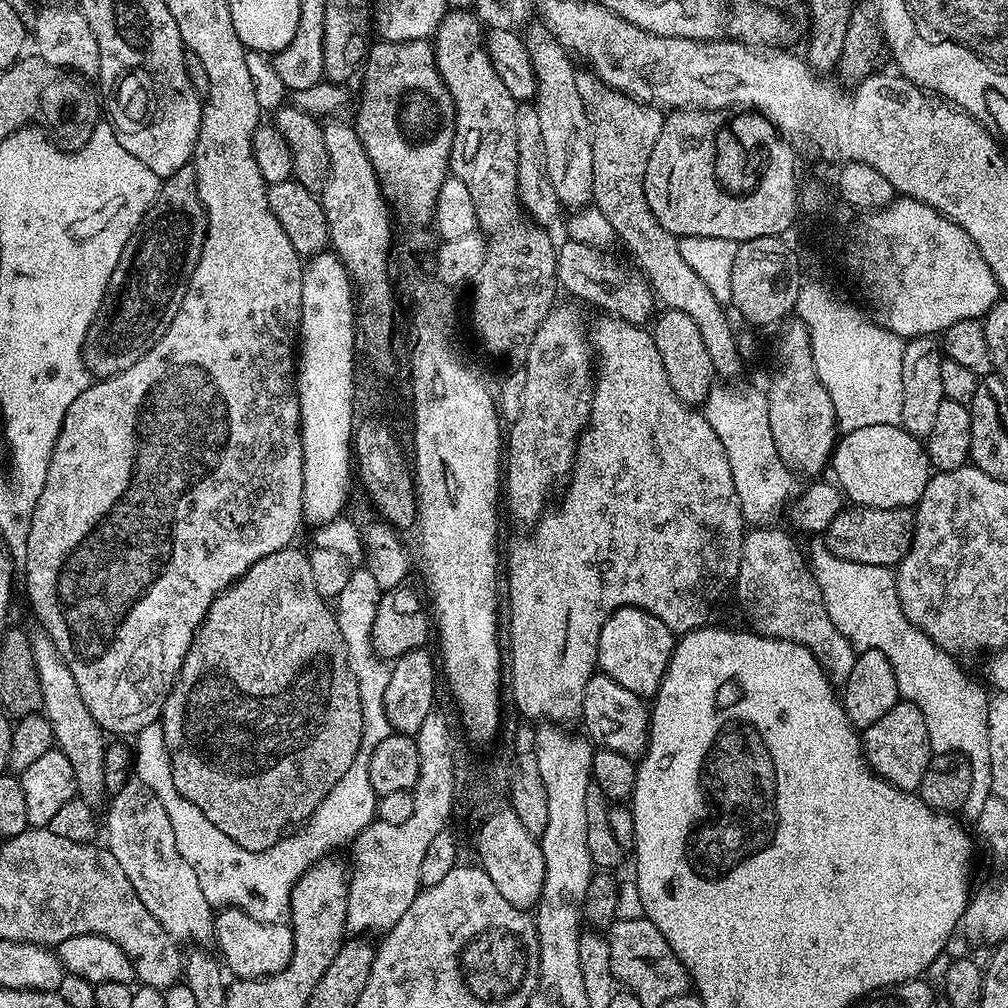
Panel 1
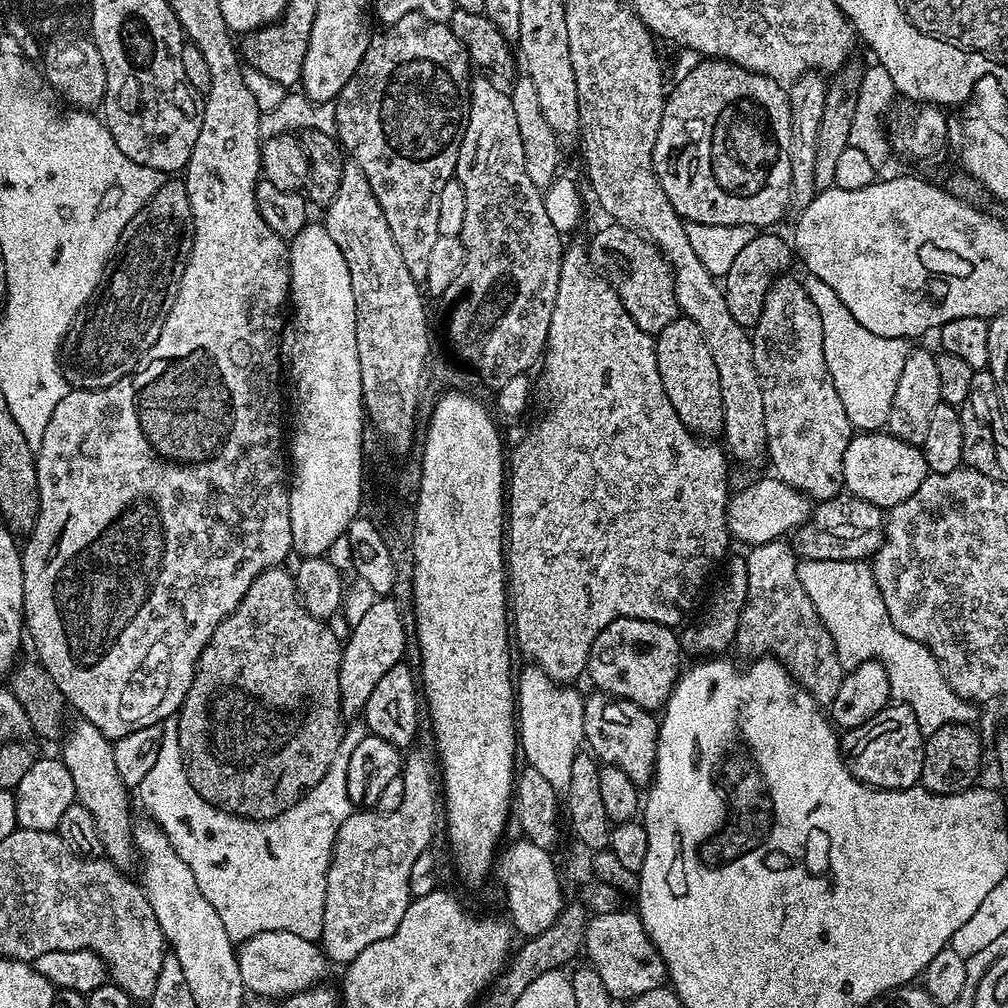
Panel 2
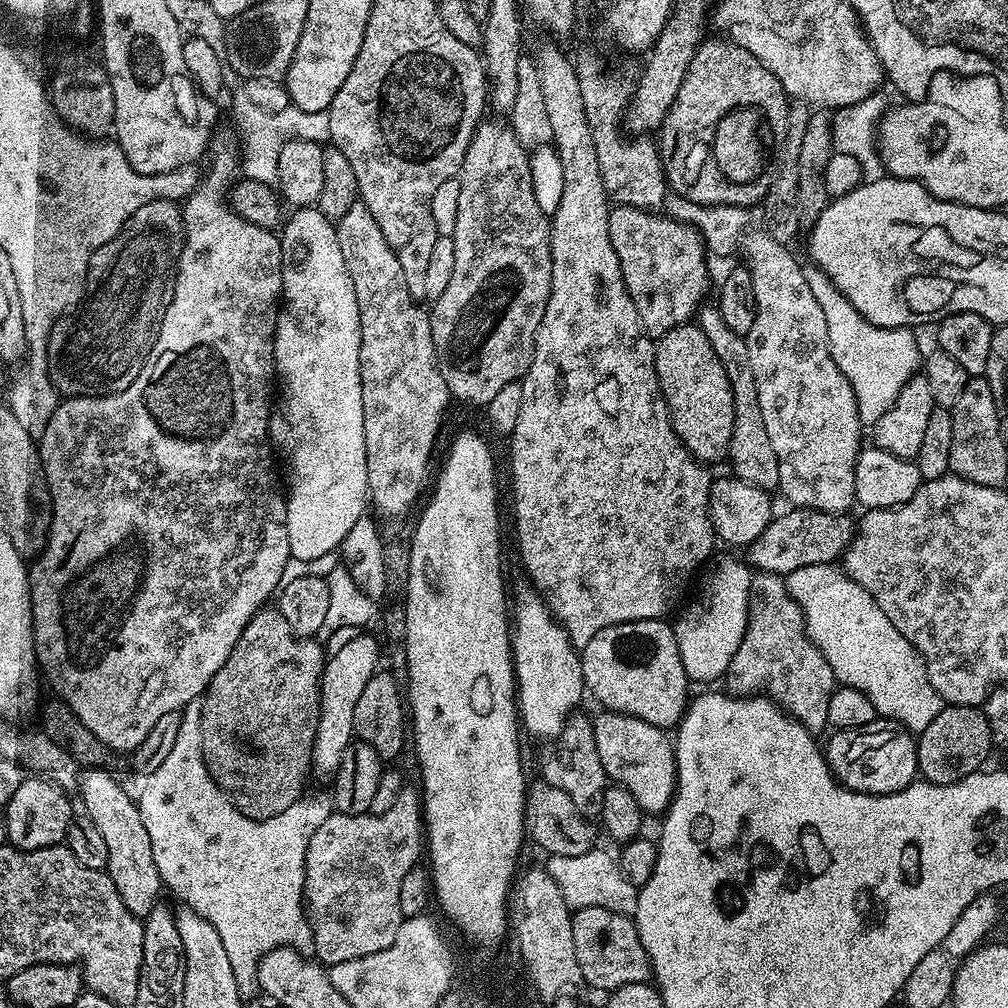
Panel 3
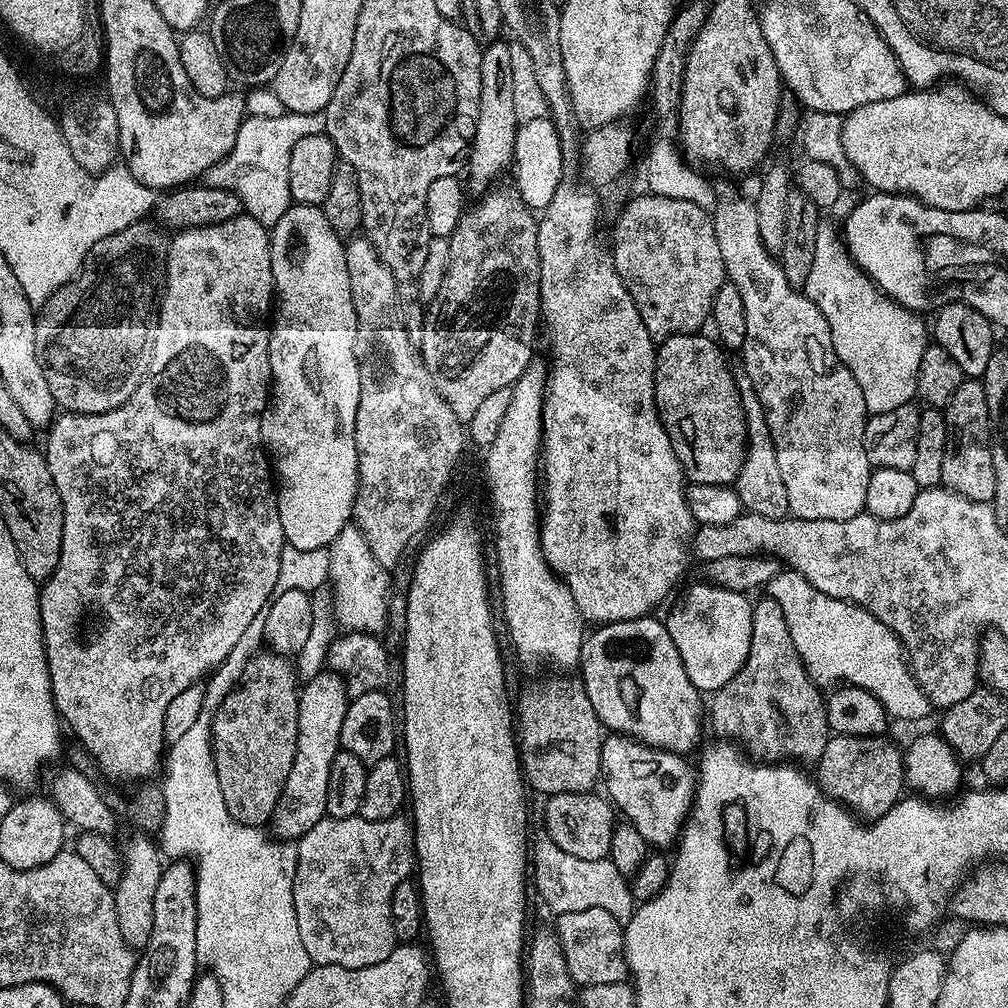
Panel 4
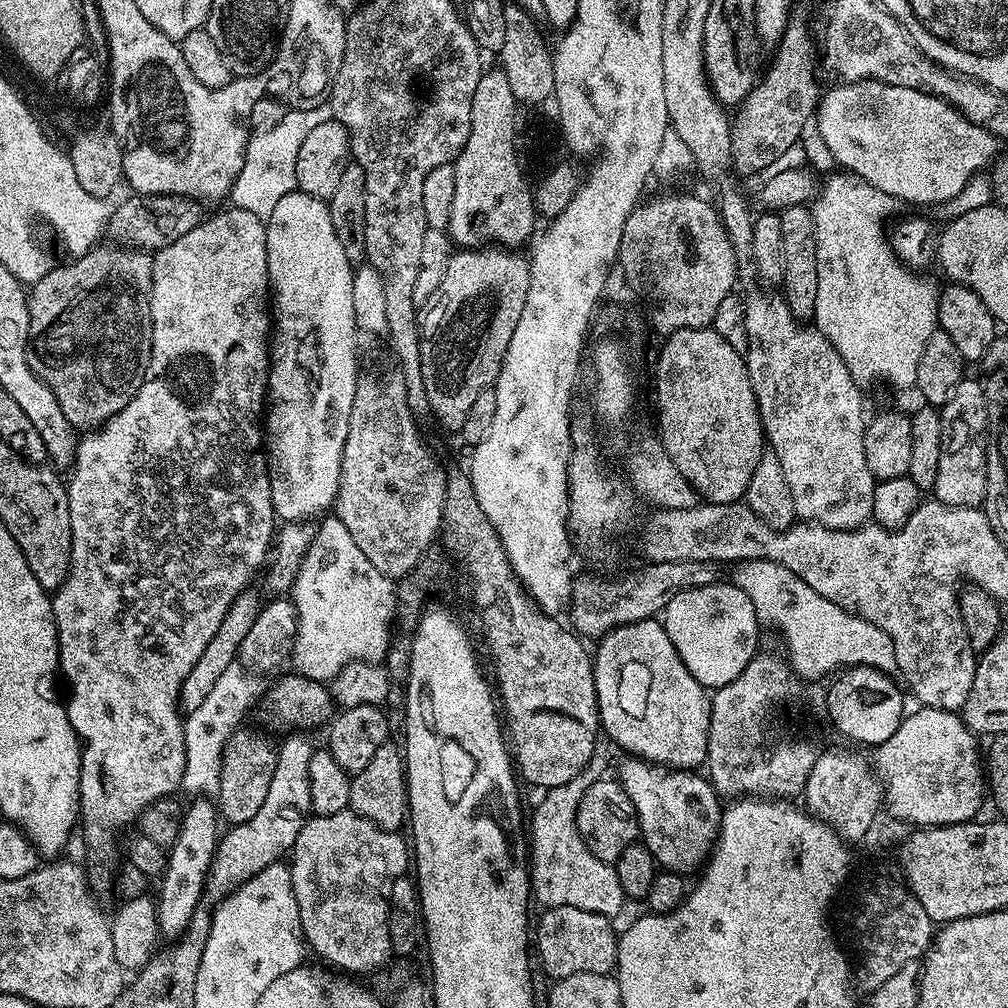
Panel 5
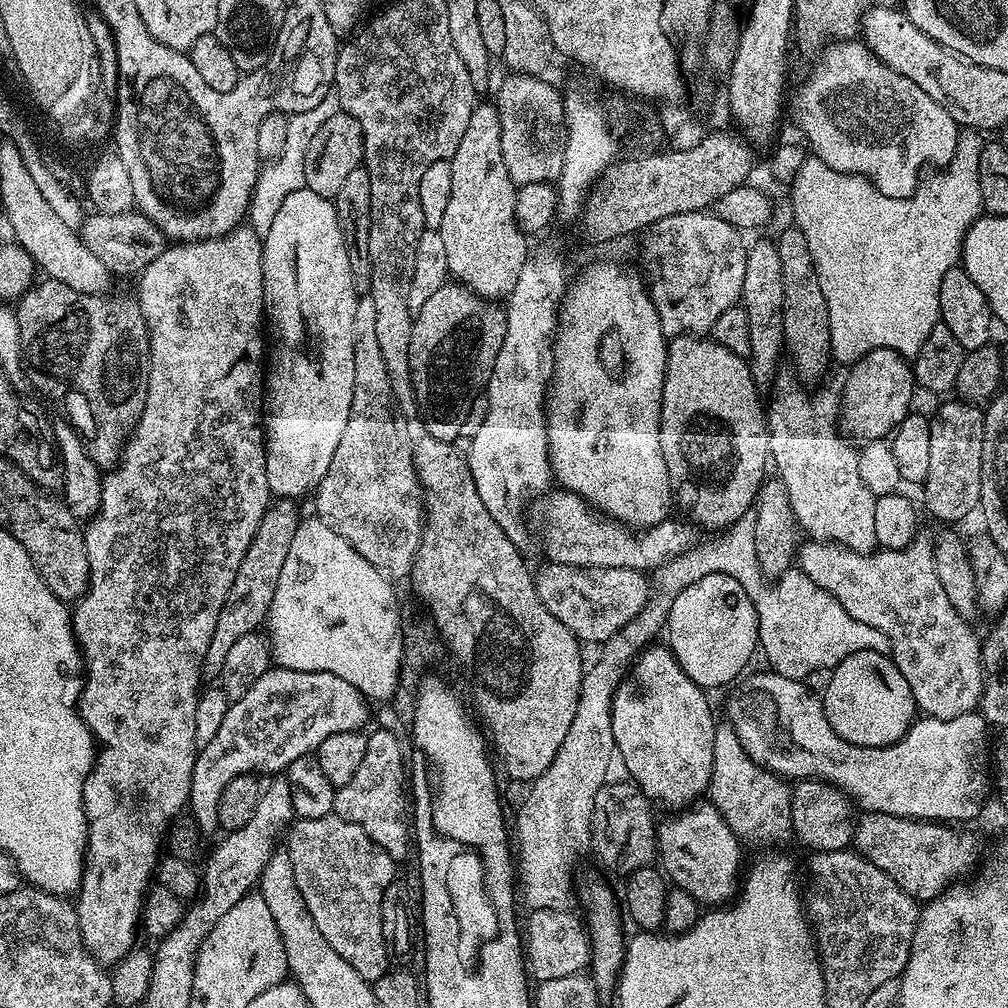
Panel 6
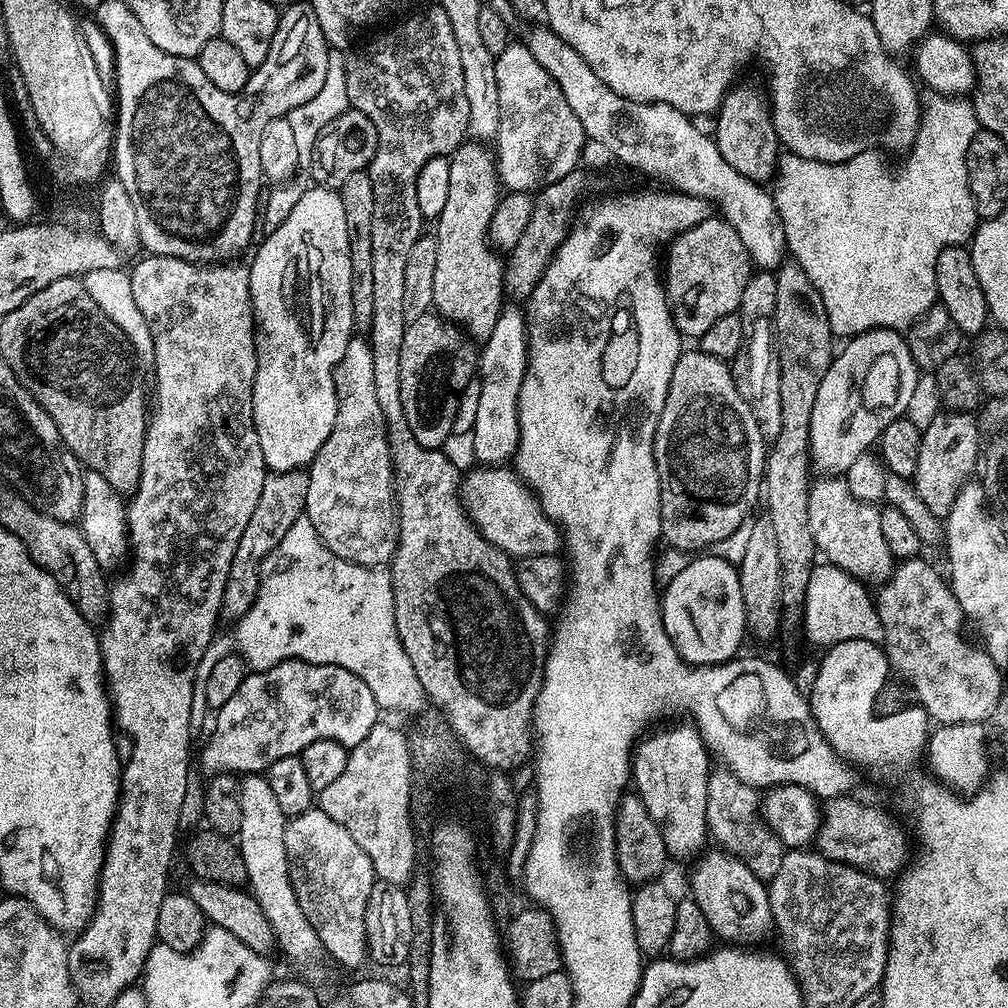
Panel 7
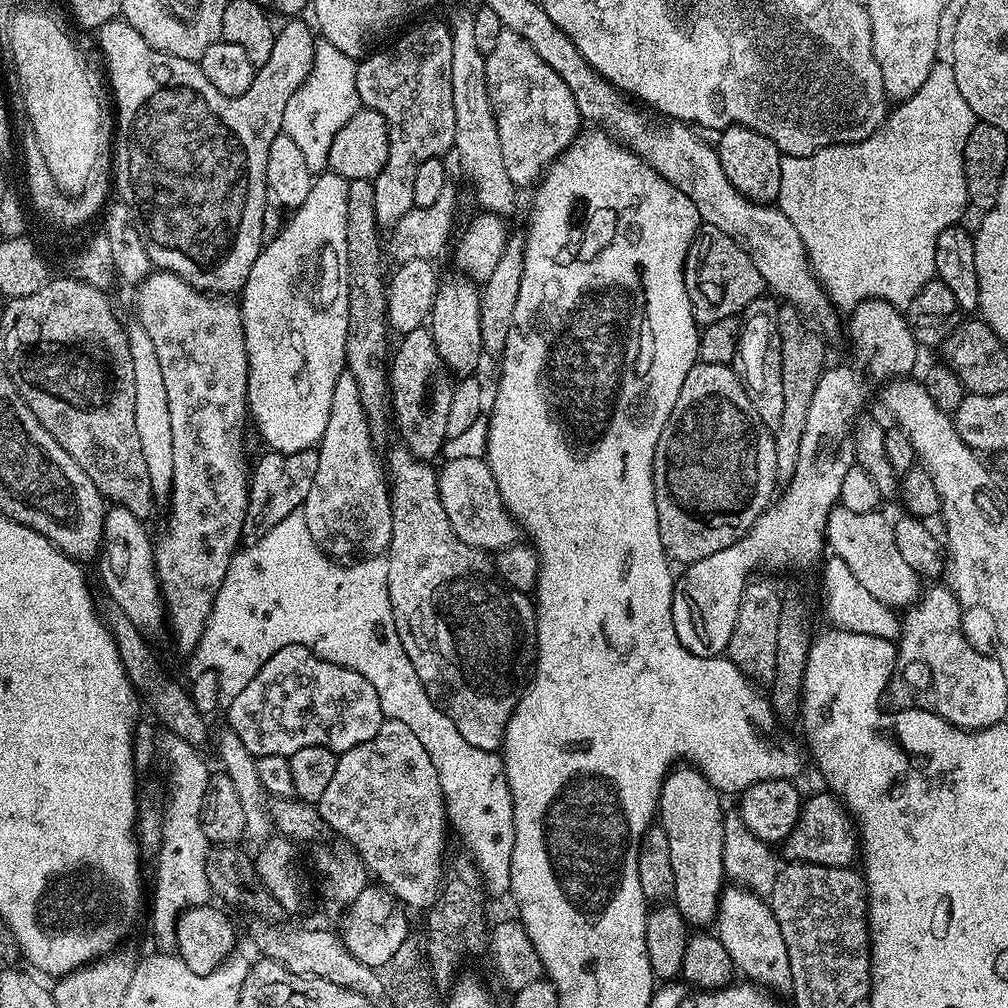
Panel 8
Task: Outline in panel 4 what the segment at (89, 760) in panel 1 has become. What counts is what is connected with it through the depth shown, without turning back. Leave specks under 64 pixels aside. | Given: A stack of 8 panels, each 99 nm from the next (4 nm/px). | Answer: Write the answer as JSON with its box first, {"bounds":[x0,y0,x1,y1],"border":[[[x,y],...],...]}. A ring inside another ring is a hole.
{"bounds":[114,830,165,950],"border":[[[139,830],[131,833],[125,844],[122,844],[122,878],[114,886],[114,914],[118,914],[118,930],[126,946],[133,950],[143,950],[150,942],[150,930],[154,927],[154,893],[158,891],[158,878],[162,878],[165,865],[160,864],[162,853],[157,841],[147,832]]]}

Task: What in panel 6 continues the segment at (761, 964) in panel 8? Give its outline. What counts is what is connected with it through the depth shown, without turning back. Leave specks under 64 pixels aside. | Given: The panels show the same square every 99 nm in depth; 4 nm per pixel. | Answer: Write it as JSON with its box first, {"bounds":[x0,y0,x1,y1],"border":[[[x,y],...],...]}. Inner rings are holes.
{"bounds":[656,802,742,906],"border":[[[696,802],[691,806],[685,807],[683,810],[676,810],[673,816],[668,816],[665,820],[661,819],[656,826],[656,850],[658,853],[658,864],[662,869],[665,877],[675,887],[686,890],[686,894],[690,894],[701,906],[724,906],[729,903],[737,895],[738,885],[742,880],[742,864],[740,868],[740,848],[742,848],[742,842],[737,838],[730,830],[730,826],[726,826],[726,822],[722,818],[722,814],[718,814],[718,810],[710,802]]]}

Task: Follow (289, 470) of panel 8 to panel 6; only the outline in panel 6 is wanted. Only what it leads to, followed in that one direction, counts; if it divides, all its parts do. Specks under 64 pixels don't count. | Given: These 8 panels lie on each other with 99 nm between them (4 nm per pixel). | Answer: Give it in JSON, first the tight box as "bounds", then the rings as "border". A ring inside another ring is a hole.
{"bounds":[202,498,302,675],"border":[[[276,498],[269,503],[267,510],[262,514],[262,522],[258,522],[258,530],[235,571],[231,588],[223,602],[222,610],[219,611],[214,635],[210,638],[210,646],[207,647],[204,659],[202,670],[205,675],[217,675],[227,651],[234,646],[234,643],[238,642],[243,634],[257,631],[267,619],[277,576],[281,572],[286,553],[290,550],[294,530],[302,519],[302,513],[296,509],[296,504],[297,501],[292,498]]]}

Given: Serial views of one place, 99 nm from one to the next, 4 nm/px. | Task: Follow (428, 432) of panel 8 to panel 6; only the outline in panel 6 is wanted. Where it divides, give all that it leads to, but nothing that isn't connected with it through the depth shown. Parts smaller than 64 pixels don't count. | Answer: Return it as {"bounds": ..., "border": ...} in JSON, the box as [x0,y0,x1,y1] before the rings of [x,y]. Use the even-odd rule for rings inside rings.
{"bounds":[410,282,506,442],"border":[[[445,282],[441,288],[434,290],[426,302],[412,317],[410,330],[410,378],[416,405],[420,411],[422,422],[426,422],[426,430],[434,434],[434,438],[442,438],[453,442],[461,439],[460,431],[467,418],[470,397],[485,387],[488,375],[492,373],[494,358],[502,344],[506,332],[506,314],[504,308],[487,296],[479,296],[470,291],[465,284]]]}

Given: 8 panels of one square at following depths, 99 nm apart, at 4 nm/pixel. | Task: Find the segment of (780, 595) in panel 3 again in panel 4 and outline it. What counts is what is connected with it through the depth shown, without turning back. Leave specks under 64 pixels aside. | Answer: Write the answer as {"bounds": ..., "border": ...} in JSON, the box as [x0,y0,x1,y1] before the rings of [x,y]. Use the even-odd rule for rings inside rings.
{"bounds":[710,598,830,766],"border":[[[770,598],[763,599],[764,600],[760,601],[757,599],[752,606],[750,650],[748,651],[748,657],[746,658],[744,665],[738,670],[738,674],[734,674],[734,678],[730,678],[730,682],[726,682],[726,686],[722,686],[718,691],[711,693],[710,720],[712,716],[712,728],[717,732],[715,734],[717,737],[727,738],[729,741],[735,742],[749,757],[751,757],[751,759],[757,762],[784,762],[789,758],[795,758],[801,765],[808,764],[804,766],[812,766],[815,765],[817,760],[822,758],[822,750],[826,750],[826,742],[830,735],[826,696],[825,693],[820,693],[823,692],[821,685],[815,684],[815,682],[808,677],[808,671],[804,668],[804,663],[798,654],[798,650],[794,650],[794,638],[790,638],[790,626],[786,626],[786,614],[782,614],[782,606],[778,606],[778,602],[774,602]]]}

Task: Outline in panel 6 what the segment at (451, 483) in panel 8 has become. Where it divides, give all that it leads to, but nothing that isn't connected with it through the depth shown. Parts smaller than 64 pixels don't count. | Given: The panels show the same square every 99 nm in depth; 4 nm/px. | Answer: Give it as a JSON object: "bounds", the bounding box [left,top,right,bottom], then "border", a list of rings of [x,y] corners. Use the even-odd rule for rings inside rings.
{"bounds":[543,490,698,574],"border":[[[552,490],[543,500],[544,552],[548,555],[545,557],[554,564],[587,568],[629,568],[648,574],[678,558],[678,554],[690,550],[698,542],[697,525],[684,518],[669,518],[661,524],[633,530],[611,516],[597,512],[573,492]]]}

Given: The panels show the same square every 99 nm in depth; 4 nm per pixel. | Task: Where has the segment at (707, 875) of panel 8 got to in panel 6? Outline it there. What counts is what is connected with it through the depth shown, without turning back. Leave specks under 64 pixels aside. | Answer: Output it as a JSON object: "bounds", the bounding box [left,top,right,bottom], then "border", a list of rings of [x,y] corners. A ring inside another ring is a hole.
{"bounds":[612,647,718,806],"border":[[[656,647],[644,648],[632,660],[612,693],[616,756],[649,801],[688,806],[707,793],[718,720],[712,717],[709,693],[686,675],[671,648]]]}

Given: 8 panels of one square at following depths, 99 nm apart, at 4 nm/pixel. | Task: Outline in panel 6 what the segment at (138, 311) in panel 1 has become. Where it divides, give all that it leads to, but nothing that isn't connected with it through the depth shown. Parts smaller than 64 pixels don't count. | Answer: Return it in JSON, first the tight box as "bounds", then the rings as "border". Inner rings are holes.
{"bounds":[15,279,148,470],"border":[[[41,279],[35,286],[28,289],[23,296],[19,297],[15,305],[16,317],[20,323],[20,357],[24,360],[24,374],[27,383],[33,384],[54,407],[59,415],[67,420],[69,426],[82,438],[86,446],[86,454],[102,470],[111,470],[120,462],[120,453],[124,450],[132,429],[135,428],[138,418],[144,409],[146,394],[148,393],[148,327],[142,318],[140,301],[135,295],[132,296],[112,296],[113,294],[86,294],[78,290],[70,290],[57,280]]]}

